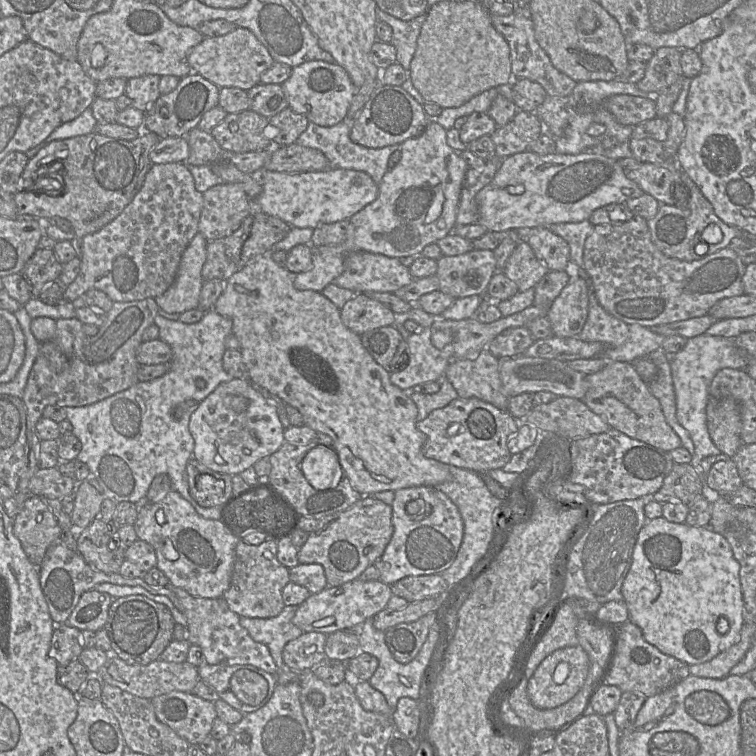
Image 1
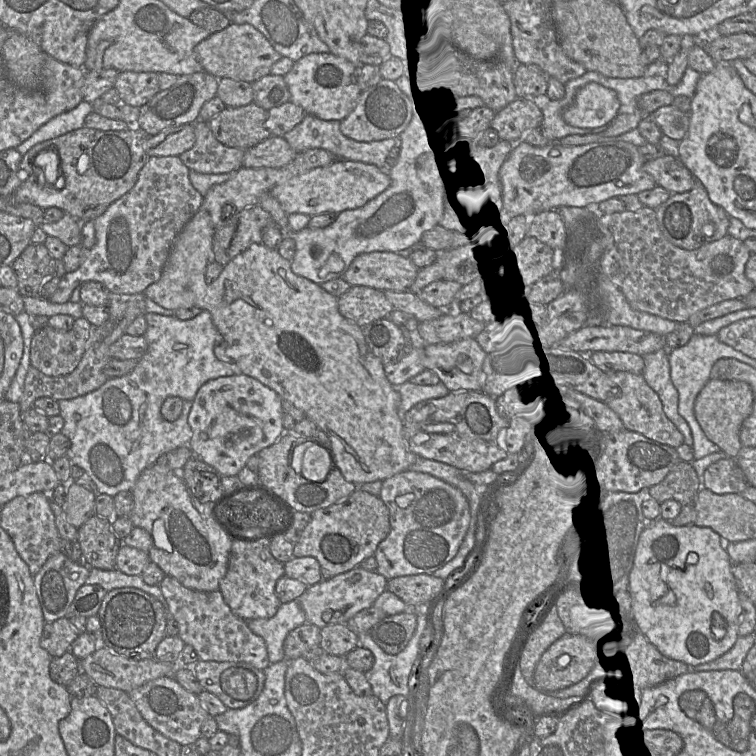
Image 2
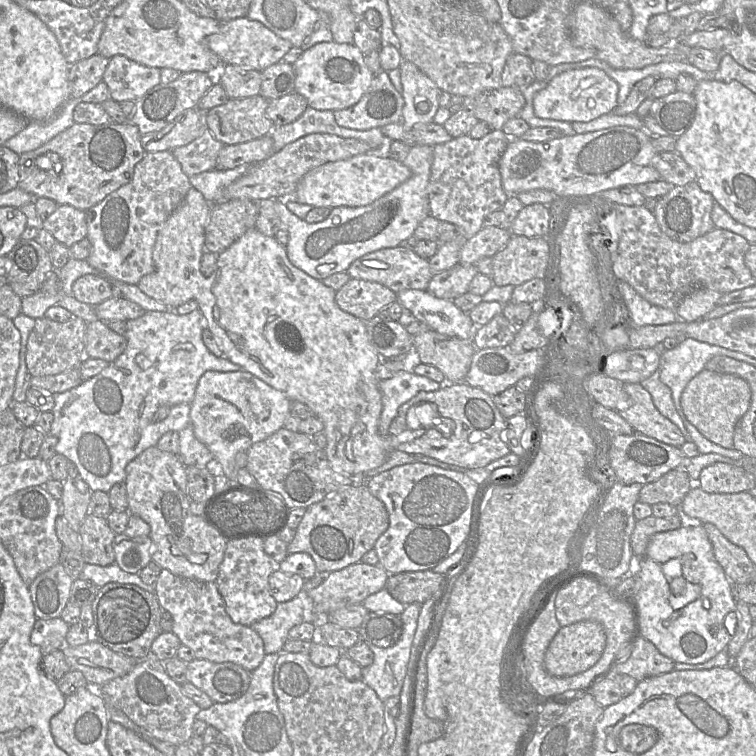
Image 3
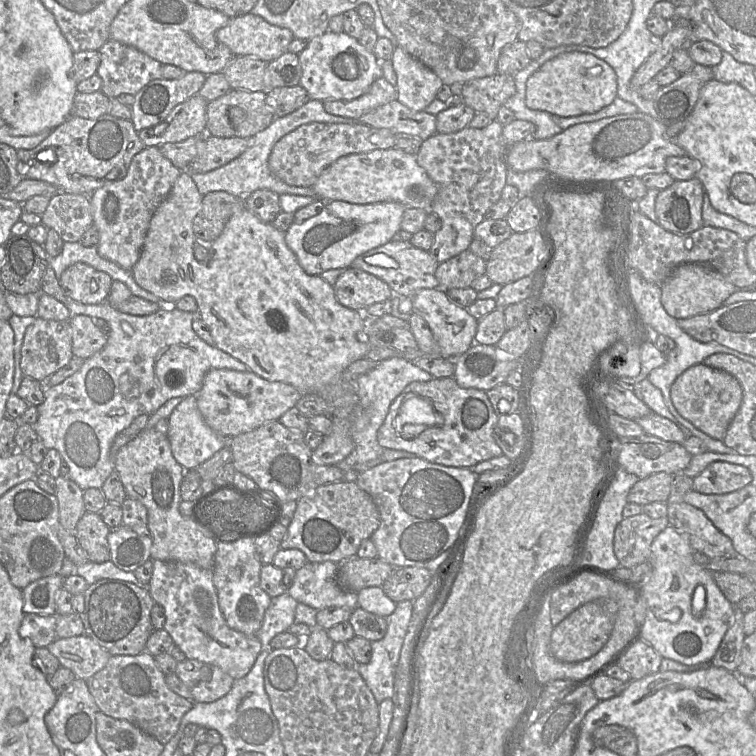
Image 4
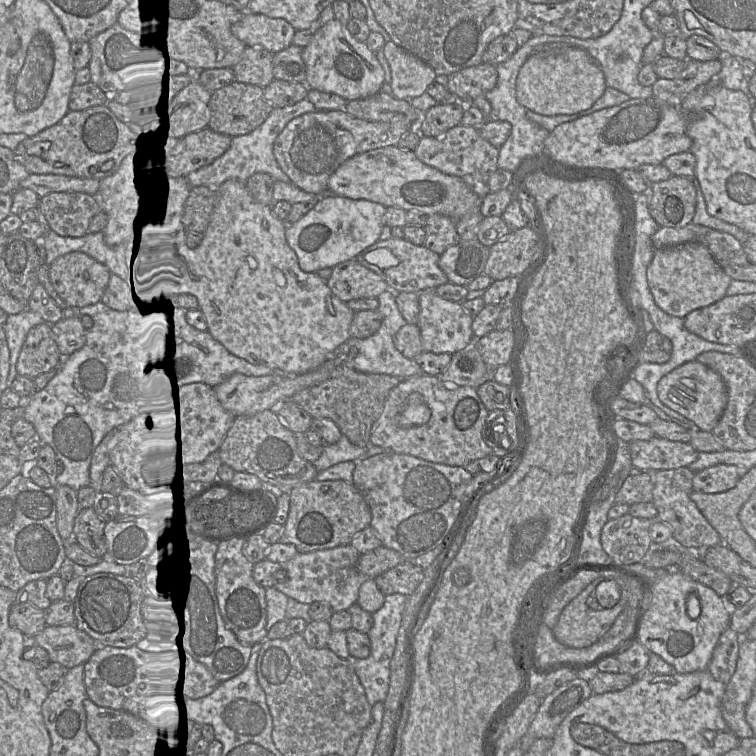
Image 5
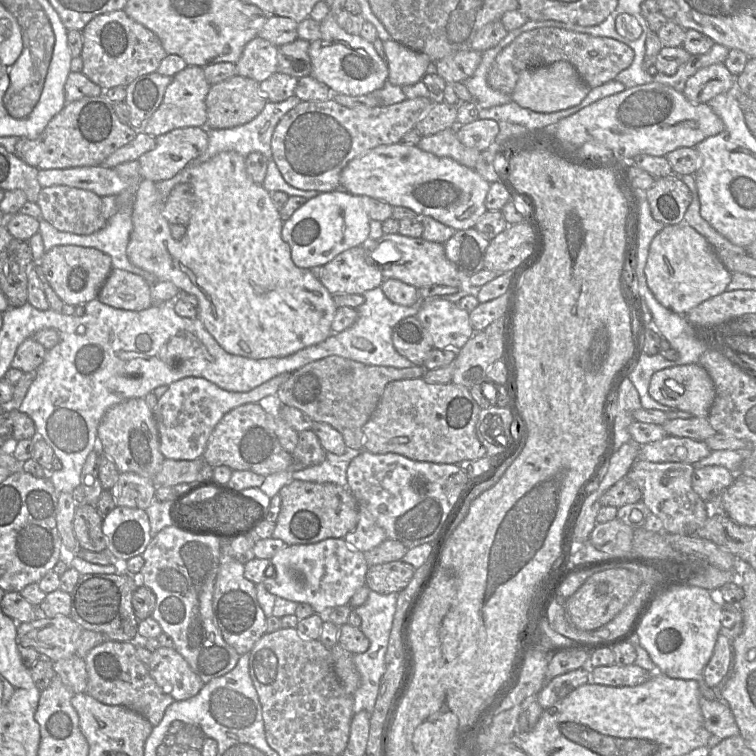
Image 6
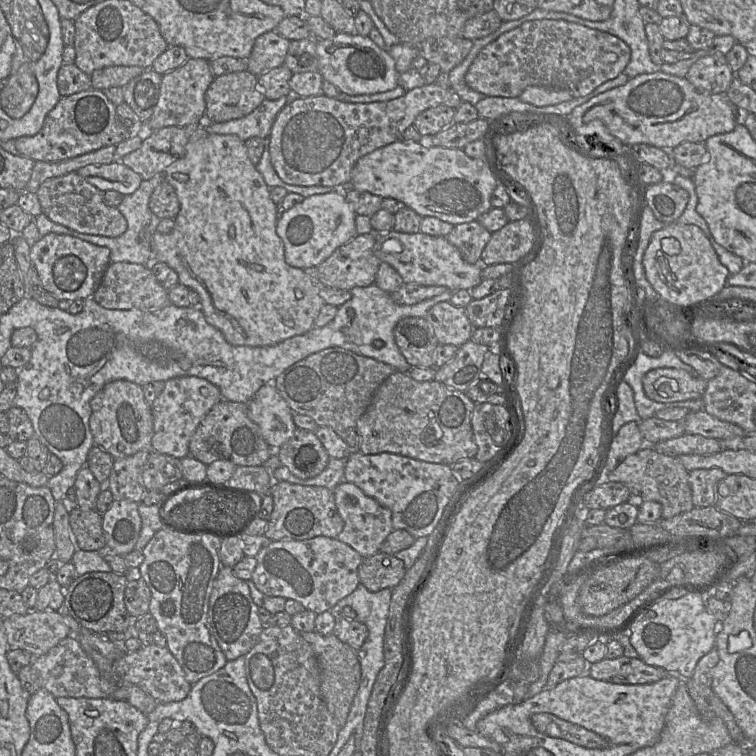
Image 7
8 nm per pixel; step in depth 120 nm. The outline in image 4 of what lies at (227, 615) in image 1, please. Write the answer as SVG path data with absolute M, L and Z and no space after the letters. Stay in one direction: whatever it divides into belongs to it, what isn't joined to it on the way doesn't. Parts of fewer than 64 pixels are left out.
M153 560L148 591L165 613L163 626L187 659L195 659L219 667L235 680L244 677L253 667L262 650L256 636L248 636L227 625L219 608L213 571L192 563Z

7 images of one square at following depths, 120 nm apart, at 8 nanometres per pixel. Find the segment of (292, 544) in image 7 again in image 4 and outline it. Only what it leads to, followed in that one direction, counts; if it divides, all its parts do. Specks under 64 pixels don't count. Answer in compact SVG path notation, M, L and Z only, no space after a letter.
M334 561L310 562L296 570L287 593L298 603L316 610L328 607L355 609L358 593L343 590L336 581L340 564Z

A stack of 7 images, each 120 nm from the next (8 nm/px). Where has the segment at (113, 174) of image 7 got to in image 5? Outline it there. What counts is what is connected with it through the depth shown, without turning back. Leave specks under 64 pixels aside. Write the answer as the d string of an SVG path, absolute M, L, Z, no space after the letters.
M30 174L21 181L19 188L30 189L40 198L53 192L82 192L94 195L100 180L57 174Z

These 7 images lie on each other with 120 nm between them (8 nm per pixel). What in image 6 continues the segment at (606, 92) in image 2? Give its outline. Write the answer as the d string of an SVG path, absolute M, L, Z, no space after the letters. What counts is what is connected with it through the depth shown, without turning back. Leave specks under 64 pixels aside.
M561 60L522 71L511 97L523 108L539 113L552 113L578 105L589 91L590 88L581 79L574 66Z

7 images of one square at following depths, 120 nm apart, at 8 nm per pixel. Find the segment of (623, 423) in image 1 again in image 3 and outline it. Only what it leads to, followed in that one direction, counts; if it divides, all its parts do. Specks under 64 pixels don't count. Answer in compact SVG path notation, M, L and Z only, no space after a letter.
M623 383L630 406L617 411L635 430L665 444L681 447L685 437L679 428L655 407L651 394L640 383Z

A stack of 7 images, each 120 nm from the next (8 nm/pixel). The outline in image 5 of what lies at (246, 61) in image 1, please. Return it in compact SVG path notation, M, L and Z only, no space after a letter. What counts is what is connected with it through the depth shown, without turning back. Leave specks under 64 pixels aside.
M244 12L243 17L232 25L231 32L247 46L261 47L275 54L292 44L296 30L283 18L271 18L263 14Z

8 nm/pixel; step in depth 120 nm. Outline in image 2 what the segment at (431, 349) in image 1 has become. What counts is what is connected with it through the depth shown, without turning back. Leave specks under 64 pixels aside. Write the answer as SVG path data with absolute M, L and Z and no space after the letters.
M412 332L412 346L409 345L403 358L395 364L384 365L386 377L392 385L403 384L426 369L423 351L425 345L418 332Z

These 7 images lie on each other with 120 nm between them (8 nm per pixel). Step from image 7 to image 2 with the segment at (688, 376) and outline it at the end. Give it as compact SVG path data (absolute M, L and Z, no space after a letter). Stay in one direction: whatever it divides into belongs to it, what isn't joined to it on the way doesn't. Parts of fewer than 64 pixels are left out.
M710 379L699 392L694 403L695 417L706 437L716 444L730 458L735 458L742 445L740 430L744 420L751 414L754 404L754 394L750 385L737 380Z

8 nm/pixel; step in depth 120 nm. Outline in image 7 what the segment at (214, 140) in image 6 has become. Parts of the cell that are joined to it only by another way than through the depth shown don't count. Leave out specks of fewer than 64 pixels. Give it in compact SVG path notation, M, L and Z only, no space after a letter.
M282 96L277 100L265 98L247 116L222 123L209 123L205 126L205 129L211 134L236 135L242 141L246 141L251 137L264 139L269 137L278 114L287 104L286 96Z

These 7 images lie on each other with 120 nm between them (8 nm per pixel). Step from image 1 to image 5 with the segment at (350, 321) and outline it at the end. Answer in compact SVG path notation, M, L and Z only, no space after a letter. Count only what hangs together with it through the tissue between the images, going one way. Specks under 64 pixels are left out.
M356 259L334 266L327 286L345 303L356 299L377 298L388 289L382 277L364 267Z

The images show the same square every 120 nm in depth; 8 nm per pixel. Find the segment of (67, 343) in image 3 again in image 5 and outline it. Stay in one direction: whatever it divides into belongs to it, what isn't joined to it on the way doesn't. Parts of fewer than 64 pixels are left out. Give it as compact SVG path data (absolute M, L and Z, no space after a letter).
M44 322L27 333L16 364L17 373L34 379L57 368L62 359L51 325Z

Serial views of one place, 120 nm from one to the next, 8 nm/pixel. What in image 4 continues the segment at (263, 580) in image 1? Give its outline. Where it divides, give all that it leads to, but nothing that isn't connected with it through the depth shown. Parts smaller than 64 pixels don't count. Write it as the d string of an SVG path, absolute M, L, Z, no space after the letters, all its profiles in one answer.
M245 537L229 542L217 540L213 584L216 588L219 608L230 628L248 636L256 636L271 602L271 597L260 586L262 565L257 557L255 538Z

